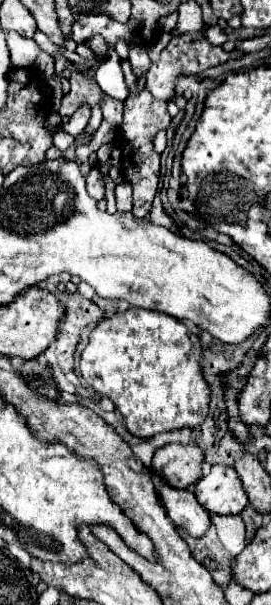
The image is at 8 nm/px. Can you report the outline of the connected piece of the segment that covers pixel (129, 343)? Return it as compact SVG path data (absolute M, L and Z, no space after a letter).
M129 307L127 311L117 311L97 323L89 335L89 343L81 355L81 375L83 379L103 397L109 397L125 419L127 431L135 437L153 437L161 431L173 431L183 427L197 427L209 407L209 385L201 375L203 347L193 341L187 325L171 315L161 315L157 311L145 311L139 307Z

